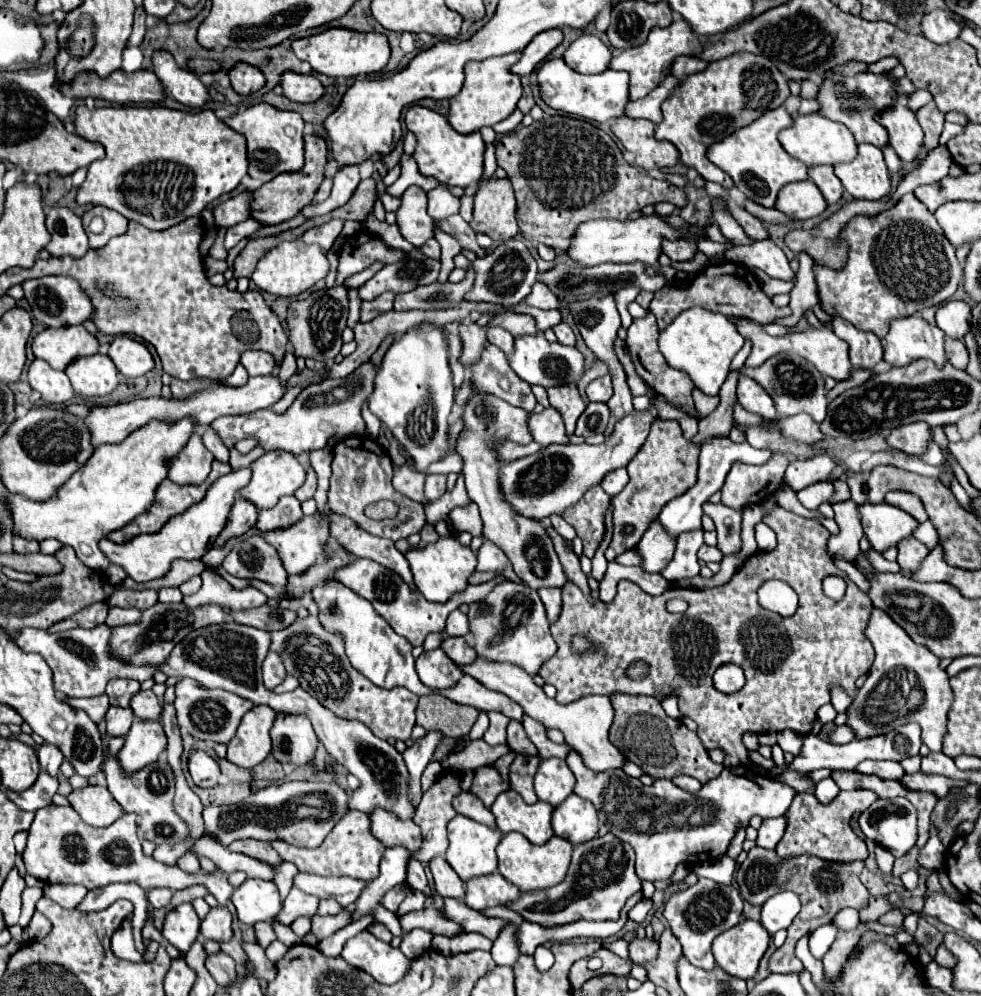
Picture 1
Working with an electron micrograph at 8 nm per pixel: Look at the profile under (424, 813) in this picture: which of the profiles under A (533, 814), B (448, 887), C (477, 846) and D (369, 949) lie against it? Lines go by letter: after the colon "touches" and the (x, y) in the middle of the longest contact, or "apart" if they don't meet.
A: apart
B: touches (435, 856)
C: touches (446, 834)
D: apart

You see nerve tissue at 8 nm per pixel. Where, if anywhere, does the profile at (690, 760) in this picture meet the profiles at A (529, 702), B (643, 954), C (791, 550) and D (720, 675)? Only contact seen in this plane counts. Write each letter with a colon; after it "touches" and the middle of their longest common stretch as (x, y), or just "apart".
A: touches (609, 730)
B: apart
C: touches (635, 694)
D: apart

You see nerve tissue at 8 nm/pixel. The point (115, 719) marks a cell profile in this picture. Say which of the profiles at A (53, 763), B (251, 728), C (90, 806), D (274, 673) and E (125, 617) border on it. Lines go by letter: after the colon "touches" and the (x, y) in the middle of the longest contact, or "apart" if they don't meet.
A: apart
B: apart
C: apart
D: apart
E: apart

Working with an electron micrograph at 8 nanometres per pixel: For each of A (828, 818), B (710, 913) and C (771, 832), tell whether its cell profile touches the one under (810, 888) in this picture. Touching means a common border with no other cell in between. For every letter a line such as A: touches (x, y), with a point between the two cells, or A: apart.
A: touches (809, 855)
B: touches (740, 893)
C: touches (764, 847)

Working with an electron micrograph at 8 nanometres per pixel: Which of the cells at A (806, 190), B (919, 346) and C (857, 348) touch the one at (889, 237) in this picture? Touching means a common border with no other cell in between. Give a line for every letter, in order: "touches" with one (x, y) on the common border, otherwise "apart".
A: apart
B: touches (897, 318)
C: touches (857, 328)

